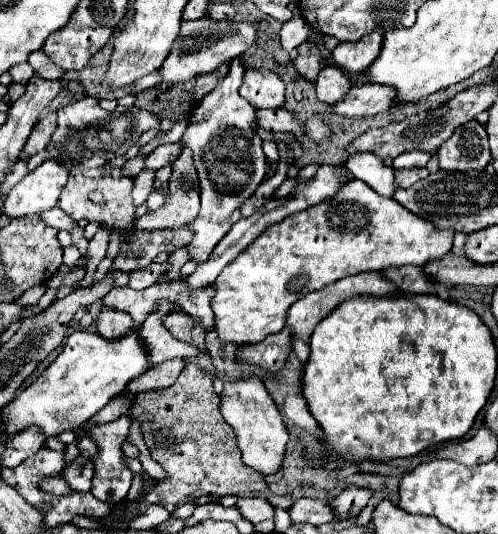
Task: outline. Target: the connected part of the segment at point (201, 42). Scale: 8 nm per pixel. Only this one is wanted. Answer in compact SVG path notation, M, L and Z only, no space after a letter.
M196 19L184 21L180 27L180 35L174 41L170 55L162 65L162 83L160 87L170 87L174 83L188 81L200 73L214 71L218 65L232 61L242 55L250 45L254 45L256 37L268 27L262 23L236 23L236 21L214 21L214 19Z

